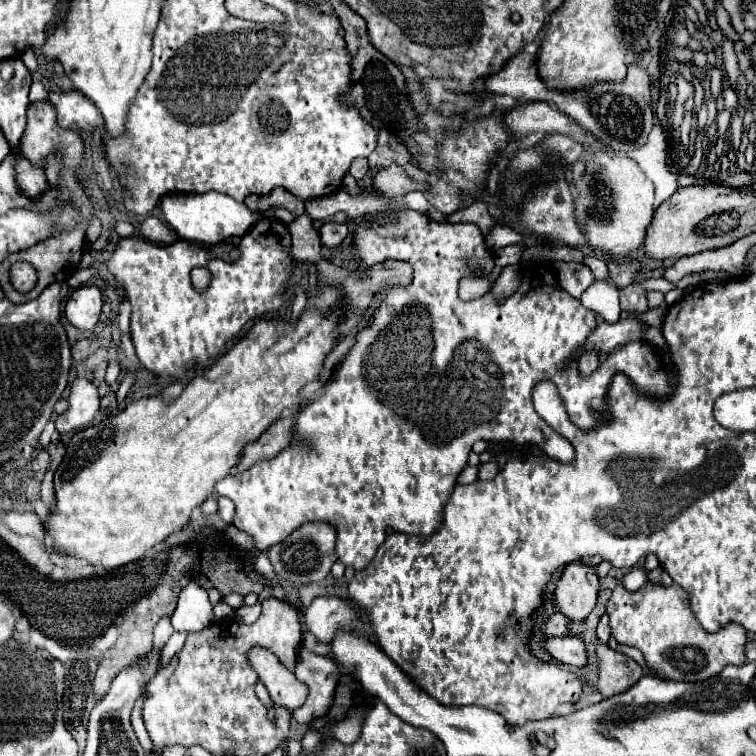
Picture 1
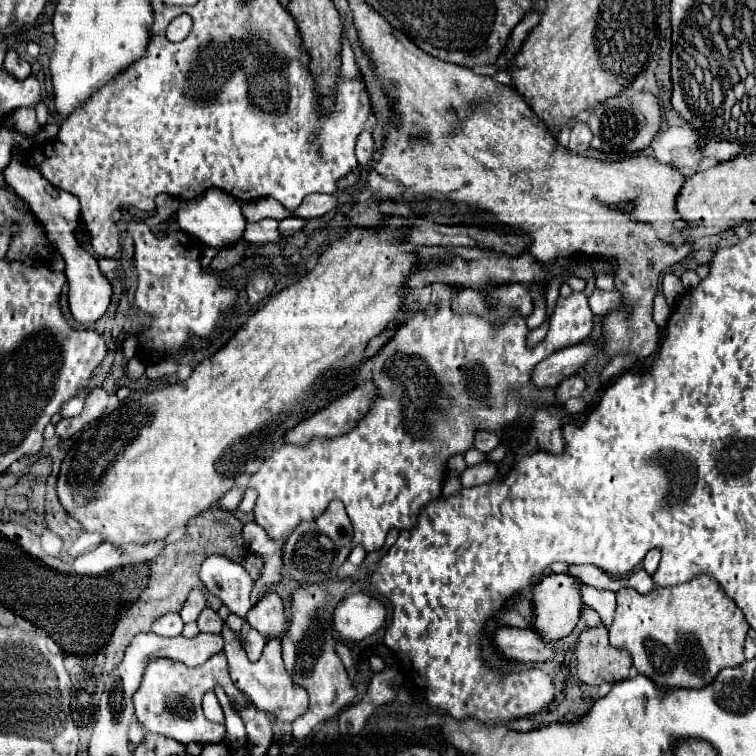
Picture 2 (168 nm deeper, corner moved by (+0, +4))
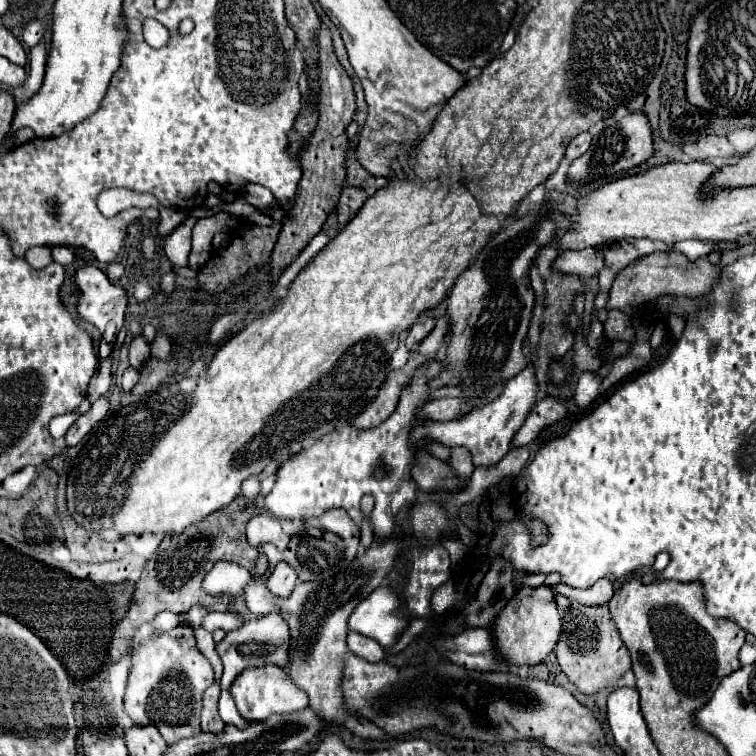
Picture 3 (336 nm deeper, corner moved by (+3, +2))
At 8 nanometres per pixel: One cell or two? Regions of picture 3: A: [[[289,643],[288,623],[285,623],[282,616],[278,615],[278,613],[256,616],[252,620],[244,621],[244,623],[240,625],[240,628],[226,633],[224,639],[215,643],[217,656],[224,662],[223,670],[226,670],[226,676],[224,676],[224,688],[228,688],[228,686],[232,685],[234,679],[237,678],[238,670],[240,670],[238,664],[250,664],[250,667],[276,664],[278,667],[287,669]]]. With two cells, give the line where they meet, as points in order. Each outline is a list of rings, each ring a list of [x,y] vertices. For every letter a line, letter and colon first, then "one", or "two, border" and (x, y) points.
A: one

